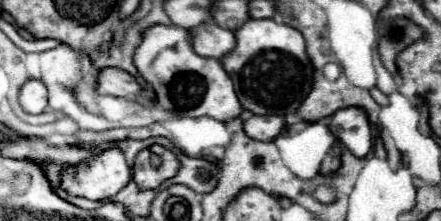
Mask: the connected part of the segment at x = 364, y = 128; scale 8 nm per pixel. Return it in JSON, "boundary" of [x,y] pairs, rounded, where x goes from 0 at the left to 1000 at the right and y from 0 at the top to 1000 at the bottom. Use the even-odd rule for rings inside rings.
{"boundary":[[[823,484],[769,493],[755,511],[746,584],[805,710],[828,710],[841,683],[841,575],[832,502]]]}

